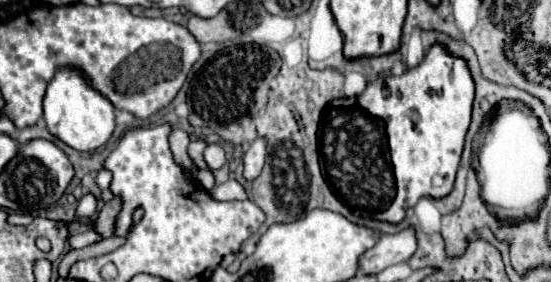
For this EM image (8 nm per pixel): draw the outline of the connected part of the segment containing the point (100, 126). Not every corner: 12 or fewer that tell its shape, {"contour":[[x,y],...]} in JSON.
{"contour":[[58,70],[44,96],[52,136],[80,152],[110,140],[114,106]]}

